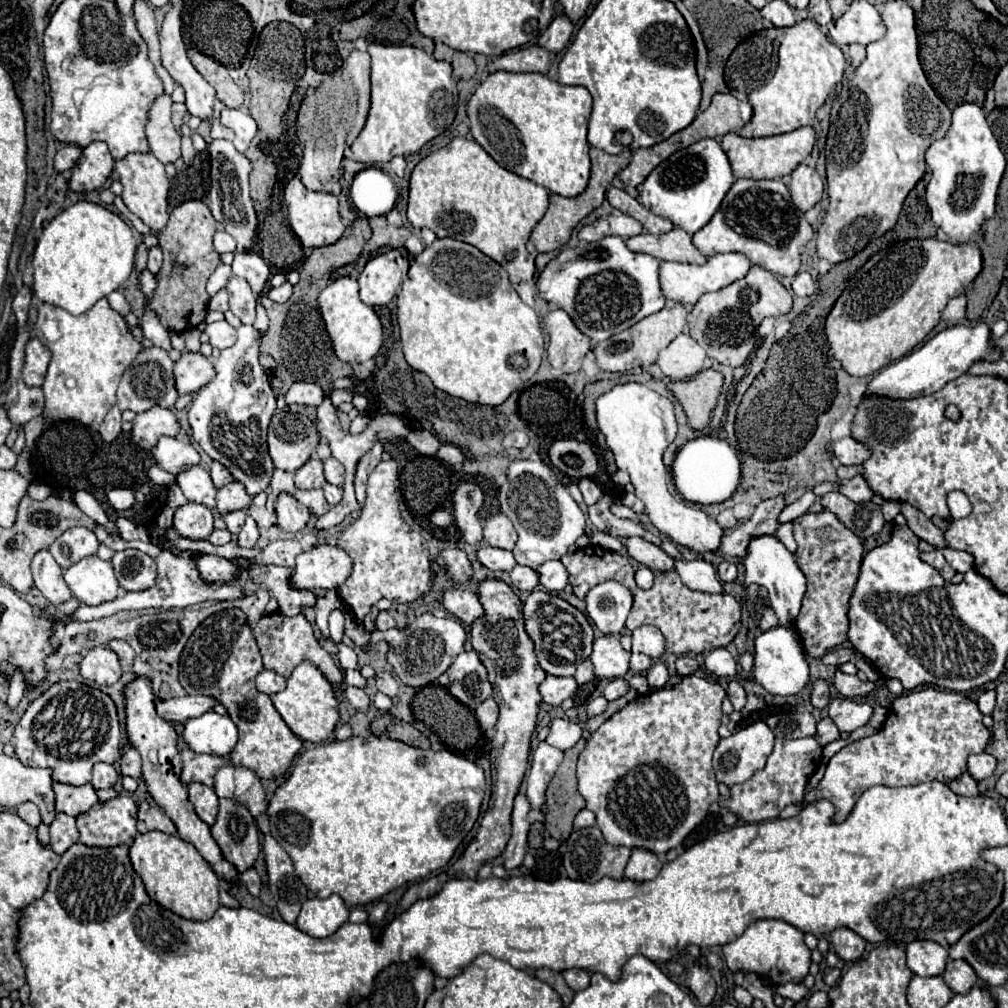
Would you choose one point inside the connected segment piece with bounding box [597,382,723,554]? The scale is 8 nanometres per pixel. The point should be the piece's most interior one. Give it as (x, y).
(639, 424)

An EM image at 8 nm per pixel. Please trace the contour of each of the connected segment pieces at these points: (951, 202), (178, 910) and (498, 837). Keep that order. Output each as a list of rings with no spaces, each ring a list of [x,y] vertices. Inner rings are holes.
[[[965,102],[953,110],[953,122],[943,140],[933,142],[925,154],[927,166],[931,168],[931,182],[927,184],[927,204],[931,220],[949,238],[967,242],[985,220],[995,212],[995,196],[1005,172],[1007,160],[995,140],[981,106]],[[963,176],[973,178],[971,184],[963,184]]]
[[[159,830],[137,834],[135,842],[129,848],[129,856],[135,872],[145,884],[147,894],[177,916],[187,920],[209,920],[221,906],[217,892],[217,874],[203,860],[197,848],[179,836],[169,836]]]
[[[485,578],[483,582],[479,582],[477,596],[479,596],[479,602],[481,602],[485,614],[479,616],[471,624],[471,646],[479,654],[479,660],[483,662],[483,666],[487,668],[487,674],[489,674],[489,680],[491,680],[491,686],[493,686],[493,700],[499,706],[499,722],[495,726],[497,734],[495,734],[495,738],[491,742],[493,750],[491,750],[491,756],[489,756],[491,758],[491,778],[493,778],[489,809],[485,812],[483,820],[481,820],[481,826],[479,826],[479,830],[475,834],[475,840],[465,848],[459,862],[449,866],[441,874],[435,874],[435,876],[431,876],[431,878],[427,878],[427,880],[423,880],[419,884],[413,884],[403,894],[403,898],[399,900],[395,910],[387,914],[387,918],[381,924],[381,932],[385,930],[385,926],[395,916],[405,912],[413,902],[435,896],[443,888],[443,884],[447,880],[455,878],[457,874],[461,874],[461,878],[473,878],[475,880],[479,868],[483,864],[491,862],[493,858],[497,858],[505,850],[507,840],[511,836],[513,800],[515,800],[515,796],[519,792],[519,786],[523,782],[523,776],[527,772],[529,752],[531,752],[531,736],[535,732],[539,704],[541,704],[539,684],[545,680],[547,674],[537,662],[533,640],[529,638],[529,634],[525,630],[521,600],[513,592],[513,588],[509,584],[505,584],[503,580]]]

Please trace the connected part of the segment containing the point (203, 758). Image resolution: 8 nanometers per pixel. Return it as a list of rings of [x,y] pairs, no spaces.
[[[191,748],[181,750],[183,758],[183,772],[181,772],[181,782],[191,784],[191,782],[201,782],[205,786],[213,786],[213,776],[215,772],[229,764],[229,760],[221,756],[209,756],[209,754],[197,754]]]

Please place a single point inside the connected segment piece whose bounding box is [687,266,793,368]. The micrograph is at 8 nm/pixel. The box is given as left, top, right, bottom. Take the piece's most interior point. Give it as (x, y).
(743, 305)

